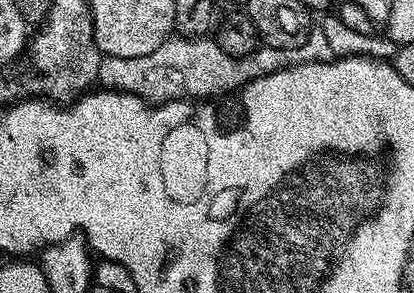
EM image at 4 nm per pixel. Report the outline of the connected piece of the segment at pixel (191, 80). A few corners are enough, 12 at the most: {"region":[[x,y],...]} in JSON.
{"region":[[320,29],[300,48],[226,54],[169,38],[142,58],[104,56],[99,83],[155,106],[212,98],[294,64],[333,59]]}

